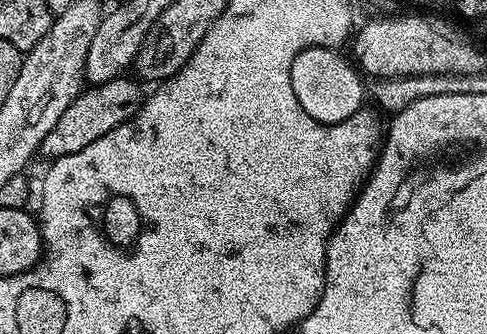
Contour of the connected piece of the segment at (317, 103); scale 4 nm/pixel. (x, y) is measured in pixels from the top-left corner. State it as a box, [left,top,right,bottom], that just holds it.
[290,46,367,123]

